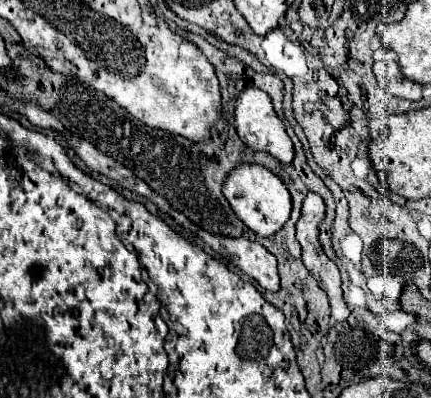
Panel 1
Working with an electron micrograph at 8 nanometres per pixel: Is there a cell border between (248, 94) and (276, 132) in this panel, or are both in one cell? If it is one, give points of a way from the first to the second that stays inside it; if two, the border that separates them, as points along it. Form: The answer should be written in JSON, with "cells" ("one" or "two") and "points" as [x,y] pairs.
{"cells":"one","points":[[265,121]]}

